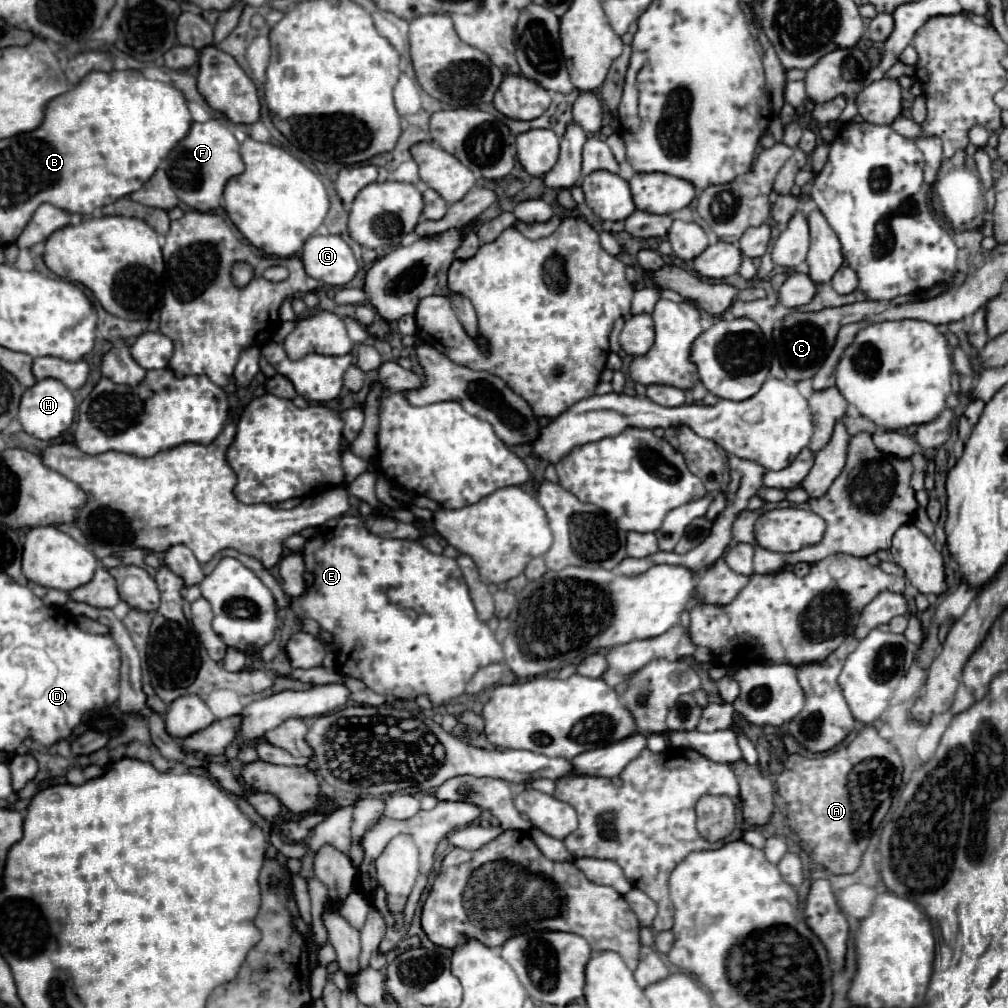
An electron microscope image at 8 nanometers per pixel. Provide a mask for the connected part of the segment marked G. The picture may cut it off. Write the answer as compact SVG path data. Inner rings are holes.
M312 236L302 248L306 274L328 286L344 286L358 272L350 246L340 236Z

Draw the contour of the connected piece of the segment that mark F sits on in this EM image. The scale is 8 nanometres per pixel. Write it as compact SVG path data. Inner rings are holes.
M218 120L208 122L192 122L190 132L172 148L170 156L166 156L162 168L170 176L176 196L194 210L210 212L220 206L220 198L224 192L226 182L232 176L244 172L244 164L238 152L238 140L230 132L228 126L220 124Z

